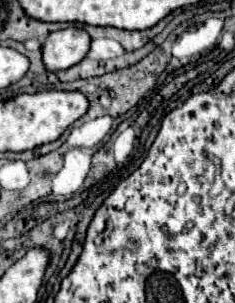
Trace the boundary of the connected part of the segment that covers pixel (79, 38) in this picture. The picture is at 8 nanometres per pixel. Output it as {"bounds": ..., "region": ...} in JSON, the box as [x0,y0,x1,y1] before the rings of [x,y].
{"bounds":[43,27,89,71],"region":[[[67,27],[53,31],[43,43],[43,65],[47,71],[61,71],[77,65],[89,51],[89,35],[83,29]]]}

